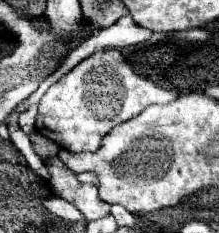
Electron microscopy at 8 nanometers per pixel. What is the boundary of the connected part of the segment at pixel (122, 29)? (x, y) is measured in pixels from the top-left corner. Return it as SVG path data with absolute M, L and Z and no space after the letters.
M130 16L126 18L120 18L114 26L110 28L102 28L98 32L94 32L90 38L86 38L80 46L72 48L68 52L68 56L62 60L62 66L58 68L58 72L50 74L40 90L46 90L52 82L56 82L62 74L66 74L68 70L72 70L78 62L82 62L84 58L88 58L90 54L94 54L96 50L102 50L102 48L126 48L126 46L132 46L132 44L140 44L140 42L146 42L148 38L152 36L150 30L138 26Z

